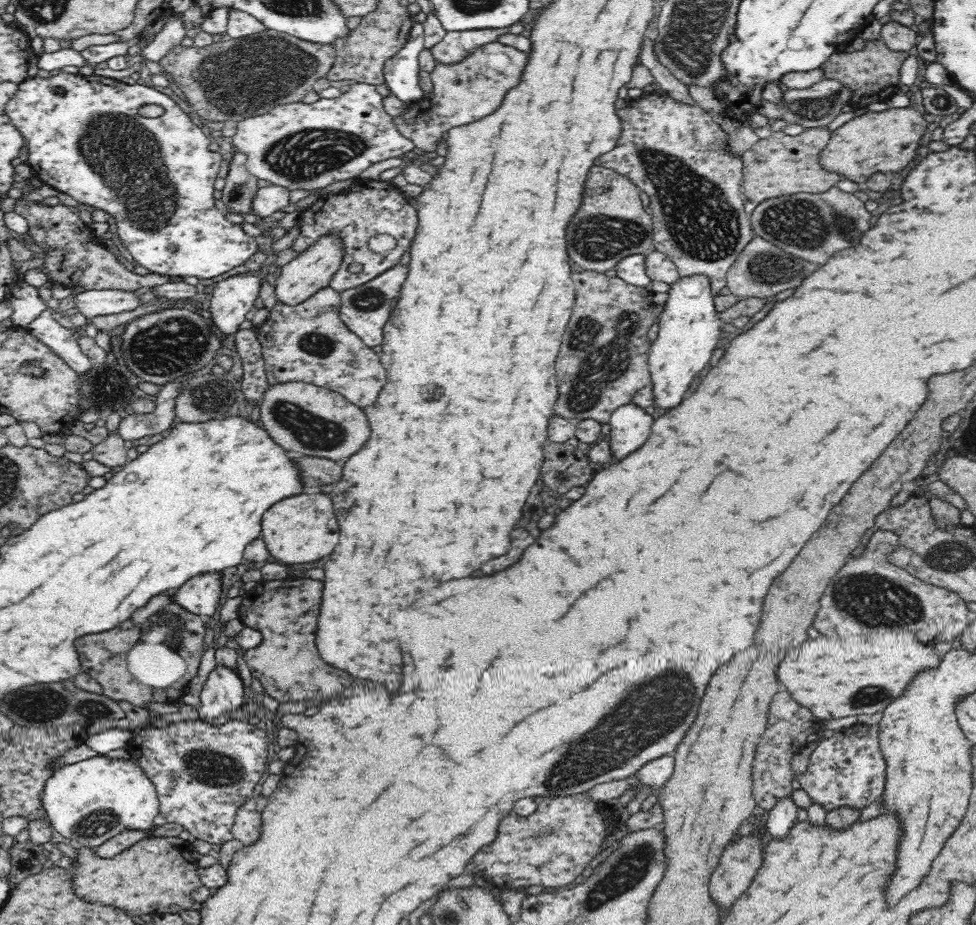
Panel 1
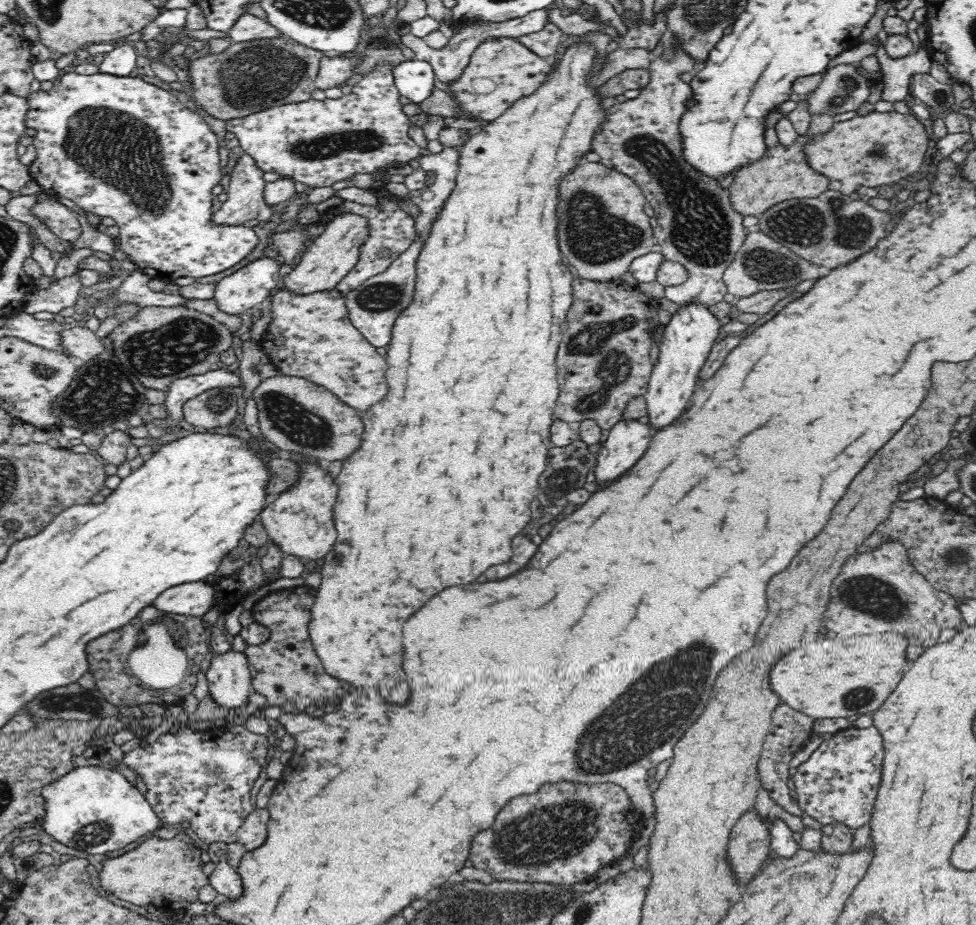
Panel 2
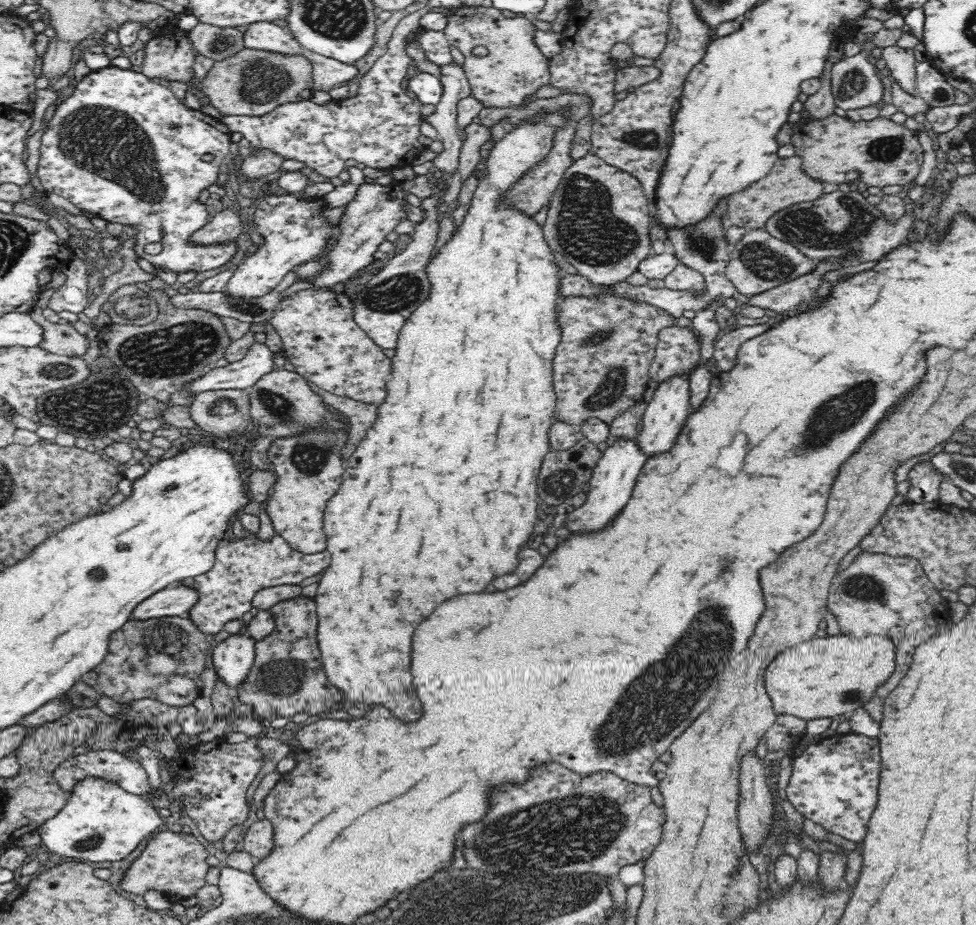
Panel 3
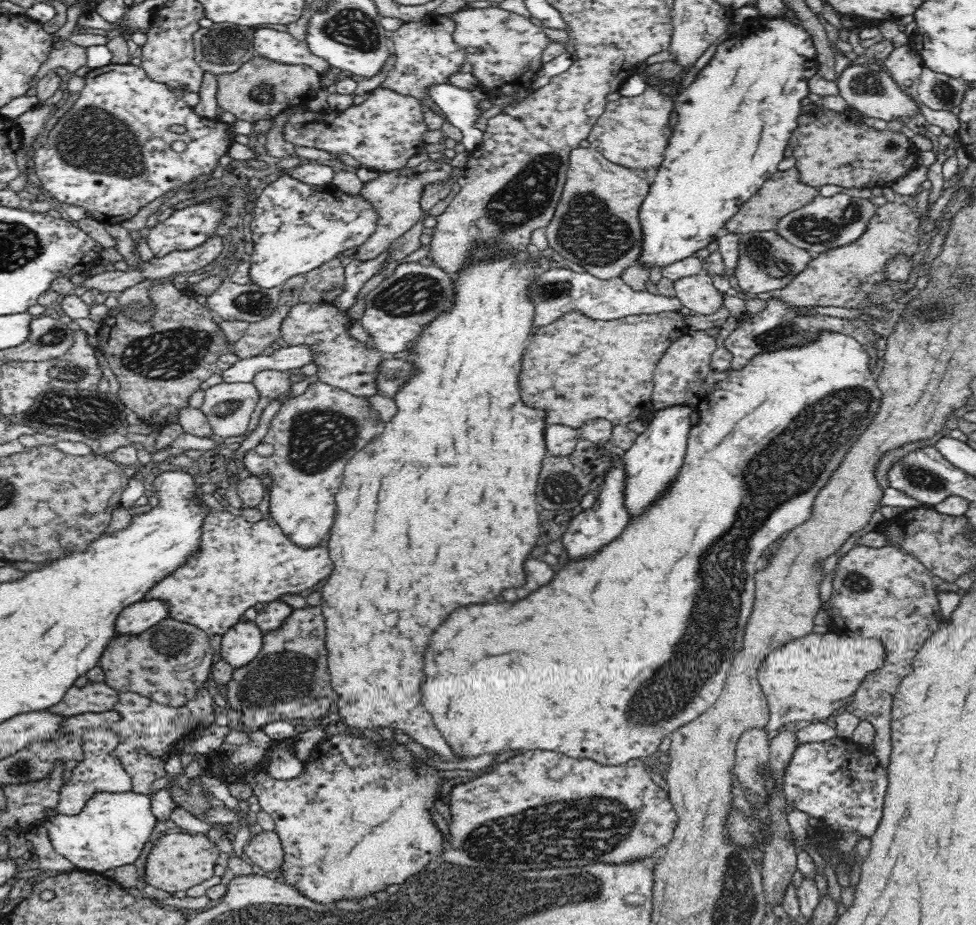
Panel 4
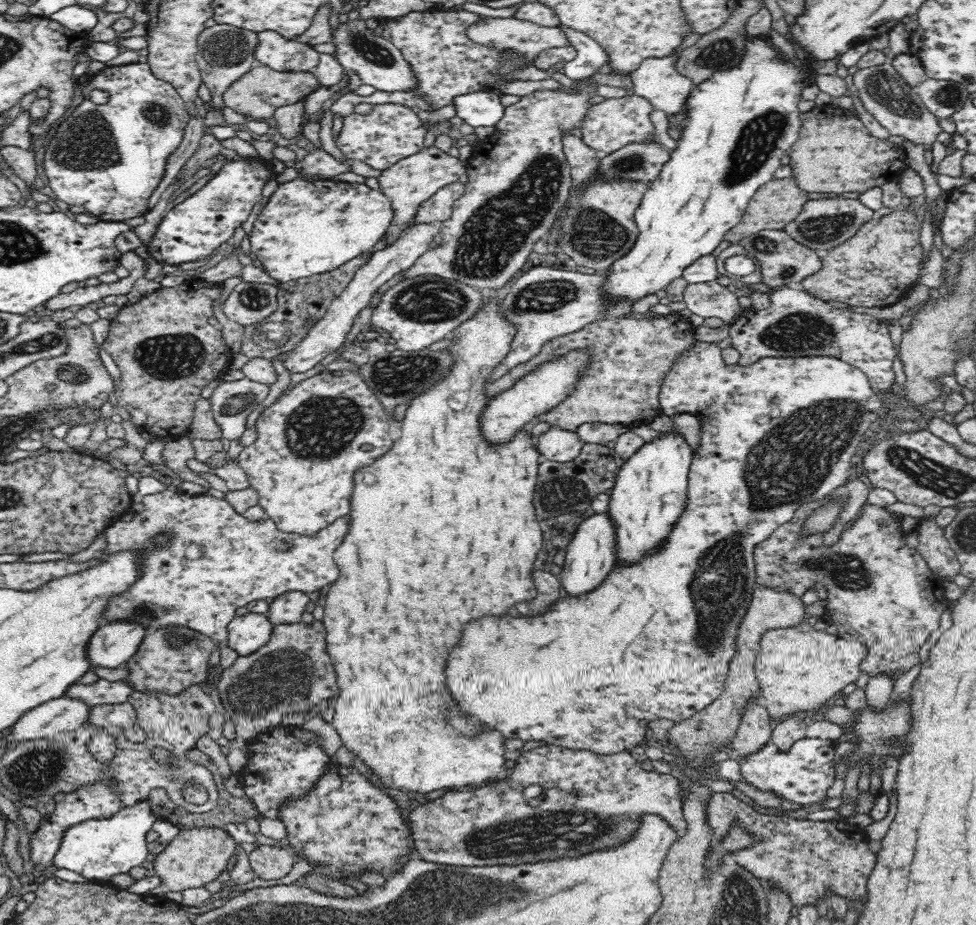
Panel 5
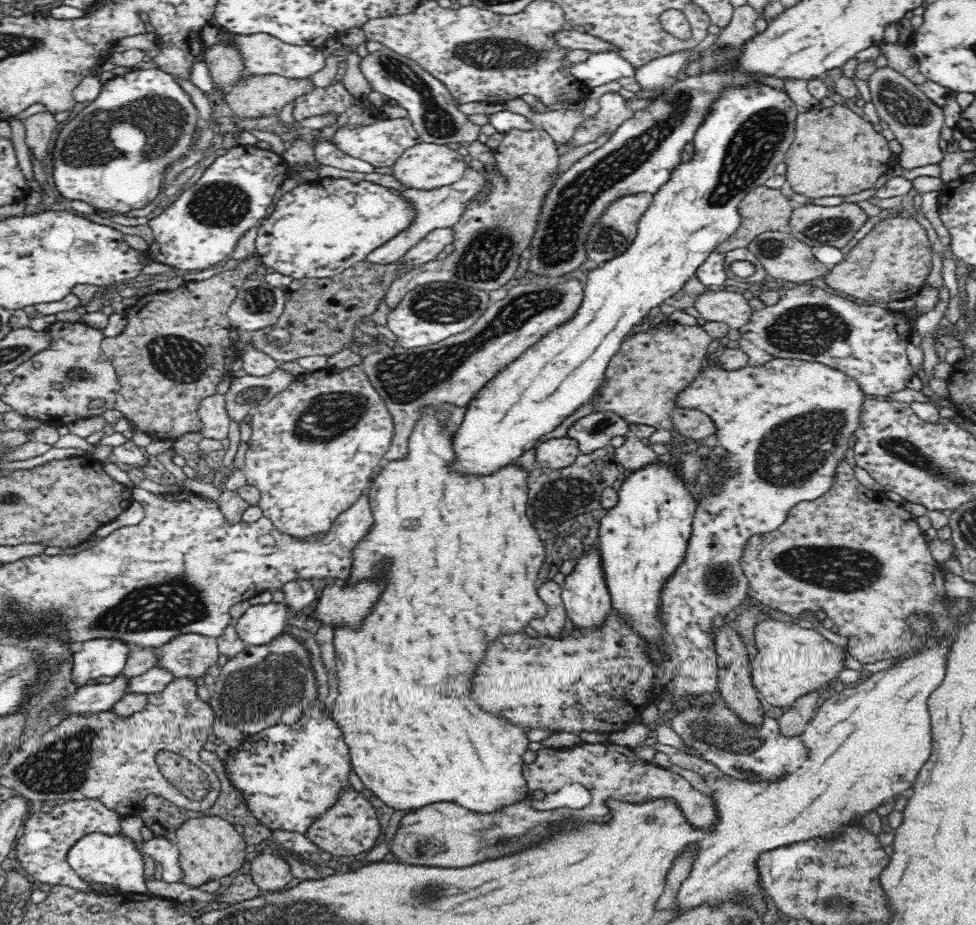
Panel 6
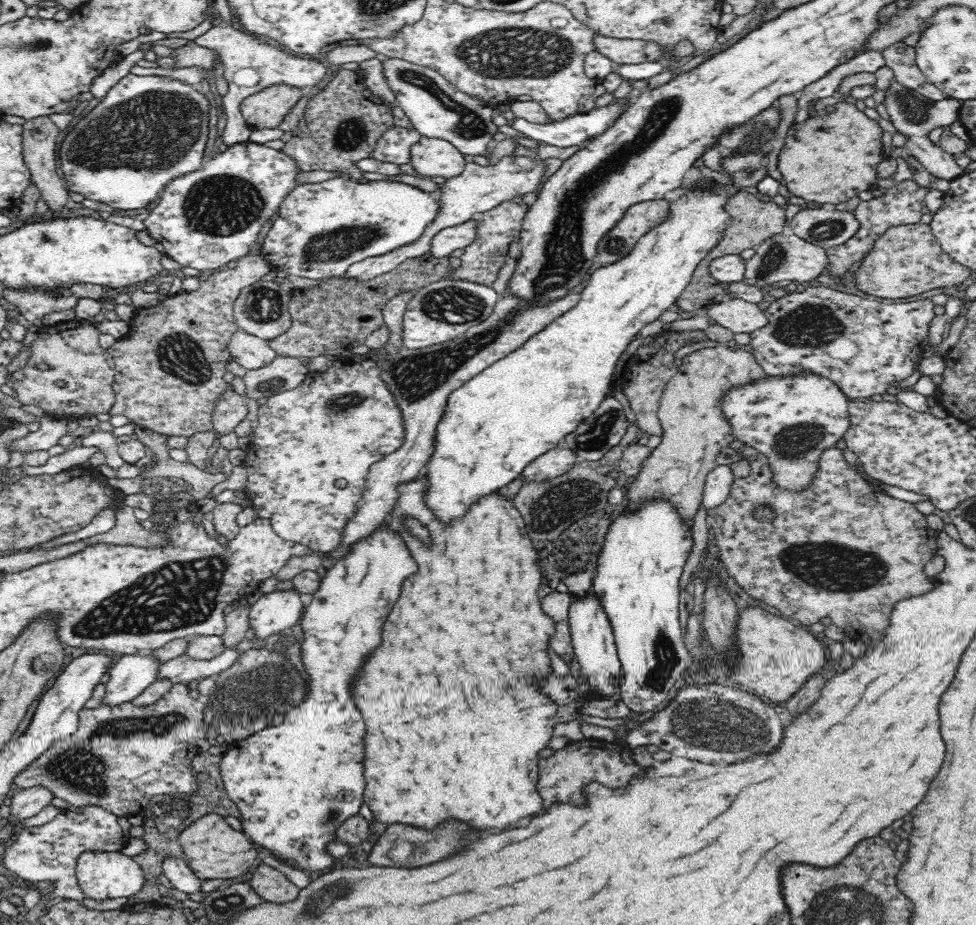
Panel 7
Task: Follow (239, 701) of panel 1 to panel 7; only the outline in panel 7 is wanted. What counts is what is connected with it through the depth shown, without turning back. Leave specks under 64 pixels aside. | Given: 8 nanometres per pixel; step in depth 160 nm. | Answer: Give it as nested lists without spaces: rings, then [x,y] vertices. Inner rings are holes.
[[[273,591],[266,593],[261,598],[254,602],[248,609],[248,628],[252,629],[255,638],[260,640],[269,638],[277,638],[280,632],[286,629],[292,629],[292,626],[302,618],[302,602],[300,595],[296,591]]]

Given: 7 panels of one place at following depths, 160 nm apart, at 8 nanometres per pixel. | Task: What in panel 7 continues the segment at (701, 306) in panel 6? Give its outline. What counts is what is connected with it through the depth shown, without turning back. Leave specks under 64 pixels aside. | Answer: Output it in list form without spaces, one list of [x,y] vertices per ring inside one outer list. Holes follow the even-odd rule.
[[[737,296],[719,297],[706,306],[705,314],[732,333],[754,333],[766,326],[766,315],[754,303],[740,299]]]

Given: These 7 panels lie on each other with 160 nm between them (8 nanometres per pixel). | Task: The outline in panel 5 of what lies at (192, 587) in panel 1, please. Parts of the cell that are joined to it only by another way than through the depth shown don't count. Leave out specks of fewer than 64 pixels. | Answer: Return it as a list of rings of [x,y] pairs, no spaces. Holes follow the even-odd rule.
[[[110,620],[93,634],[87,646],[87,659],[91,668],[103,666],[117,669],[130,658],[141,645],[150,630],[133,620]]]

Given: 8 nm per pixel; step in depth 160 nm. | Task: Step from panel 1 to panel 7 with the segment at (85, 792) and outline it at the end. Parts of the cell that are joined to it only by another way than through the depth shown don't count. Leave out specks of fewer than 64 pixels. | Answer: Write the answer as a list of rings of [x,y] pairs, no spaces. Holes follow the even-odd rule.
[[[84,850],[76,860],[76,873],[80,888],[85,891],[88,898],[106,900],[106,898],[129,898],[138,893],[145,883],[142,868],[133,857],[125,855],[122,851]]]

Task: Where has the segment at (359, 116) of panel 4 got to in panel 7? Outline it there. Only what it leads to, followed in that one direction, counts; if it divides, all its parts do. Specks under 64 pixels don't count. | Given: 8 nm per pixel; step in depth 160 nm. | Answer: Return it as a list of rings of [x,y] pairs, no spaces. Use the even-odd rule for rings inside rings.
[[[394,126],[380,134],[370,156],[383,163],[395,165],[410,162],[410,148],[420,142],[422,135],[416,129]]]

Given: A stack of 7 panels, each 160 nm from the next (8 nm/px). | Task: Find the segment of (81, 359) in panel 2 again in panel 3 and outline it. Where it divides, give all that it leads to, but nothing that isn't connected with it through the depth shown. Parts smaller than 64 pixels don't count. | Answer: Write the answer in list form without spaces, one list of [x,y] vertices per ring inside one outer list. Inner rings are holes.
[[[34,306],[30,313],[32,318],[38,325],[44,327],[44,342],[42,342],[42,349],[72,358],[82,358],[87,354],[89,349],[90,338],[83,336],[81,332],[75,330],[74,326],[65,321],[57,324],[48,322],[42,315],[42,308]]]

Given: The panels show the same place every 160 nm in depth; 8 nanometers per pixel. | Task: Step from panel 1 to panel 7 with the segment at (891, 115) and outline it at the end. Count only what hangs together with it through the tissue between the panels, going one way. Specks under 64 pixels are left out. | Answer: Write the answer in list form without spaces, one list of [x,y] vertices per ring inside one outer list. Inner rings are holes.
[[[838,101],[833,112],[809,116],[804,122],[793,124],[788,129],[777,165],[787,190],[806,201],[819,202],[828,207],[846,202],[864,190],[872,190],[877,182],[876,168],[887,157],[883,151],[882,133],[878,122],[870,120],[864,111],[846,101]]]

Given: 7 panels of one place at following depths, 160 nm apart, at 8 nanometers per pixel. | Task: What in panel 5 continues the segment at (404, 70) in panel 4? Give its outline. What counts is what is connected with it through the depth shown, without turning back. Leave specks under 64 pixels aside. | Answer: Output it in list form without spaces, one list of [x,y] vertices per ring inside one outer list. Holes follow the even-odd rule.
[[[432,8],[428,11],[409,12],[398,18],[382,19],[380,22],[384,26],[382,35],[400,49],[406,63],[410,64],[410,69],[414,71],[414,79],[416,79],[414,86],[410,86],[408,90],[390,92],[376,89],[367,96],[356,95],[352,91],[344,92],[332,104],[333,114],[349,116],[348,114],[354,112],[354,106],[360,102],[372,105],[393,102],[416,111],[424,110],[424,112],[438,110],[442,106],[452,104],[452,98],[458,94],[483,90],[482,86],[486,82],[510,80],[508,72],[512,72],[514,68],[516,70],[524,68],[522,59],[512,57],[507,63],[502,63],[502,57],[494,49],[488,49],[484,45],[477,45],[470,41],[466,37],[466,28],[474,24],[478,18],[481,16],[462,9],[450,12]],[[496,72],[500,72],[499,78],[494,75]]]

